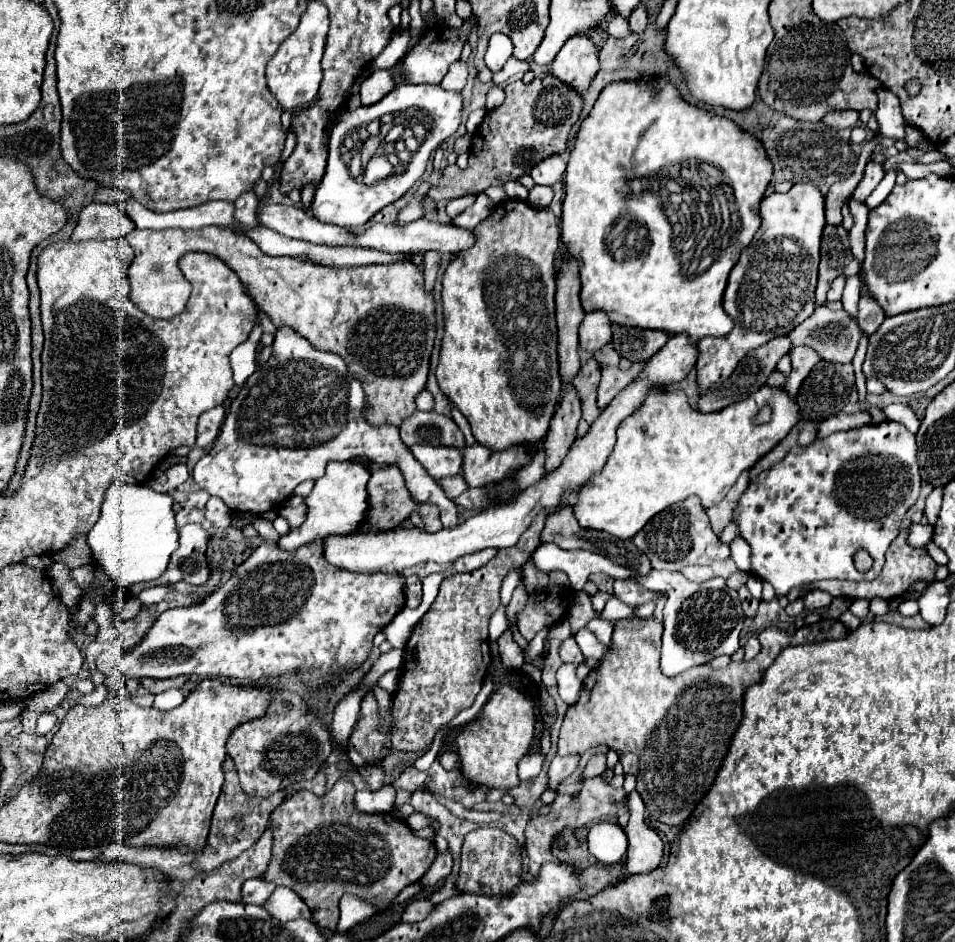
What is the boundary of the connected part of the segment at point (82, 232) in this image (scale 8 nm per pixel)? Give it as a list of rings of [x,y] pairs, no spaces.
[[[93,202],[81,210],[71,240],[115,240],[125,238],[131,230],[135,224],[121,204]]]

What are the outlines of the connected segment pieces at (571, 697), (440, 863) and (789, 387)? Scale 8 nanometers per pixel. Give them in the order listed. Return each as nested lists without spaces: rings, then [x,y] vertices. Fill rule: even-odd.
[[[563,664],[557,670],[557,686],[559,686],[559,696],[565,704],[575,704],[579,700],[579,692],[581,692],[581,682],[575,676],[575,666]]]
[[[441,852],[437,854],[433,866],[429,868],[429,874],[425,874],[425,878],[421,880],[423,886],[433,886],[437,884],[439,880],[443,880],[449,872],[451,872],[451,866],[453,866],[453,858],[451,858],[451,852]]]
[[[797,346],[797,348],[791,350],[791,362],[793,362],[793,368],[791,368],[791,374],[785,382],[785,390],[789,392],[791,398],[795,398],[801,382],[811,372],[811,368],[819,362],[819,354],[813,348]]]

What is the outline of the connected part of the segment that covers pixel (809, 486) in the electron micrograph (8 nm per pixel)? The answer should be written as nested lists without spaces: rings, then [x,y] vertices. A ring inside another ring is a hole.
[[[891,420],[835,432],[809,446],[793,448],[781,462],[761,472],[747,486],[733,512],[741,536],[753,550],[753,576],[771,582],[777,596],[815,580],[875,580],[883,570],[887,548],[899,534],[905,512],[919,498],[921,478],[915,456],[915,436],[903,424]],[[859,548],[865,548],[873,558],[873,568],[867,572],[859,572],[853,566],[853,554]]]

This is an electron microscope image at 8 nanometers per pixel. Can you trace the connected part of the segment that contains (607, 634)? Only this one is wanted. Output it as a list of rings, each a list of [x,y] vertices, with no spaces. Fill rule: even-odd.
[[[593,618],[585,628],[591,630],[601,642],[611,642],[611,634],[613,634],[613,622],[611,620]]]

